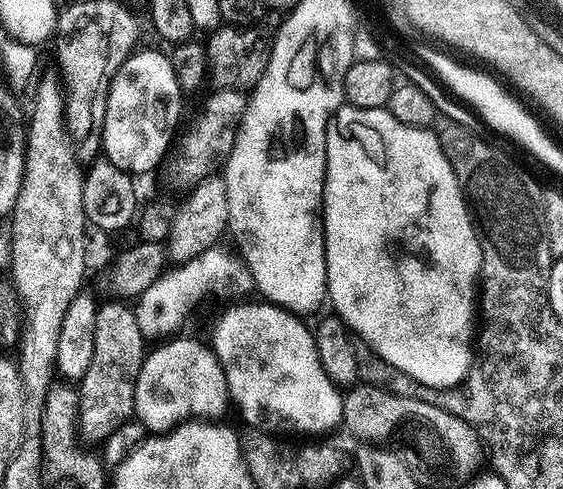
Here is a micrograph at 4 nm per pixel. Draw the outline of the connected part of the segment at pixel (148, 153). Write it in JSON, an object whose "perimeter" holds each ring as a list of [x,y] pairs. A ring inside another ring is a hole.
{"perimeter":[[[141,49],[131,53],[112,79],[108,91],[108,111],[104,111],[102,136],[104,156],[131,175],[156,168],[162,156],[171,152],[175,140],[174,128],[178,125],[184,100],[169,56],[165,52],[157,53],[154,49]]]}

